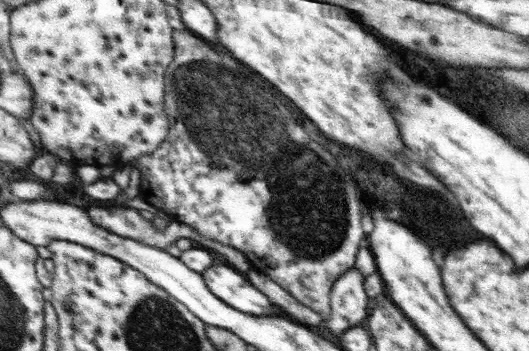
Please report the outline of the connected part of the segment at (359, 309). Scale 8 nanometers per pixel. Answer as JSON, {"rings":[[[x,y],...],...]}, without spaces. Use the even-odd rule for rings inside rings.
{"rings":[[[356,267],[348,270],[348,275],[343,275],[335,285],[331,292],[330,320],[322,325],[334,335],[342,335],[342,331],[358,326],[369,315],[371,302],[365,291],[365,278]]]}

